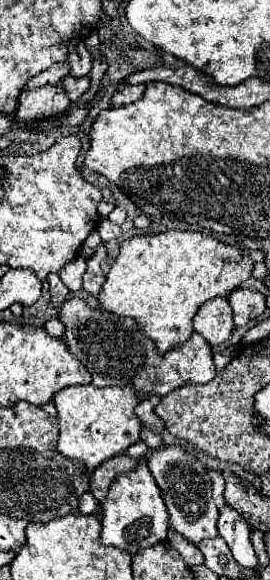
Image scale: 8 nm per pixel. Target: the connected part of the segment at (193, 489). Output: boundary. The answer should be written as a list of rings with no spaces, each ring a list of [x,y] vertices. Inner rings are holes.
[[[161,445],[157,451],[153,451],[147,457],[149,471],[155,477],[155,483],[161,489],[161,497],[167,505],[169,511],[169,521],[171,525],[189,541],[203,541],[217,537],[217,517],[219,509],[211,497],[213,491],[213,481],[205,465],[191,455],[185,447],[181,445]]]

